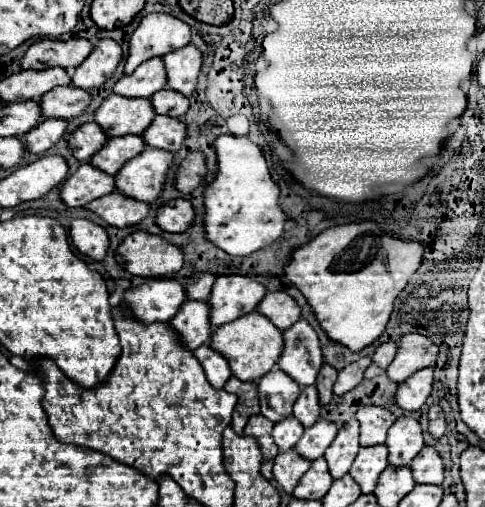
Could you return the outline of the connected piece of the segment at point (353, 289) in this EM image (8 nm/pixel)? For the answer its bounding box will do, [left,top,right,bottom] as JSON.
[285,221,425,351]

